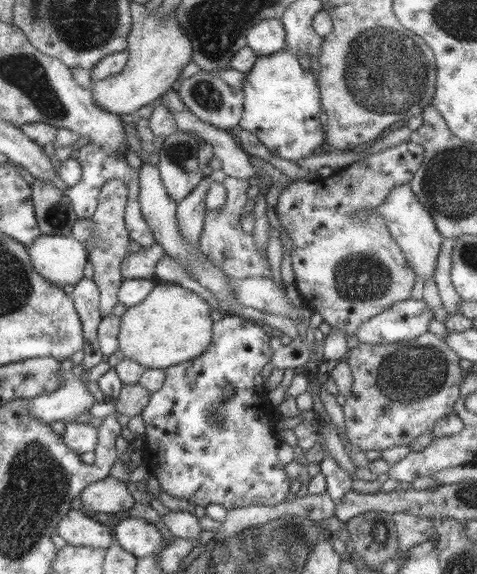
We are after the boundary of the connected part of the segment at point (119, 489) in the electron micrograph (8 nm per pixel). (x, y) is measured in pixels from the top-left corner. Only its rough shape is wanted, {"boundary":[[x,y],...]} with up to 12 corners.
{"boundary":[[110,475],[79,493],[84,509],[103,514],[129,511],[125,483]]}

